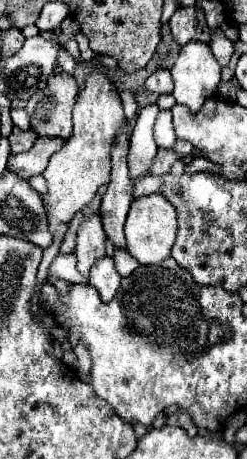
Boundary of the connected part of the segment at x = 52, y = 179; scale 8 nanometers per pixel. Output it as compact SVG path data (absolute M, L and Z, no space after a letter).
M92 72L86 78L86 88L82 90L74 106L74 132L64 142L64 146L50 156L50 162L44 170L44 178L48 184L48 192L44 196L48 198L48 222L68 224L78 210L90 204L96 190L102 184L110 182L110 152L122 122L124 110L120 96L116 94L106 74Z

